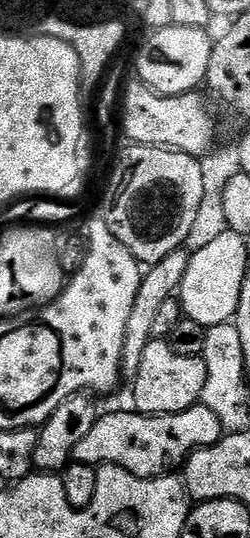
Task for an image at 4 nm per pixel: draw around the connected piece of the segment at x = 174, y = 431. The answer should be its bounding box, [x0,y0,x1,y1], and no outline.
[72,404,223,478]

